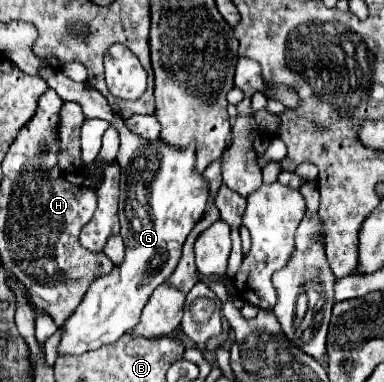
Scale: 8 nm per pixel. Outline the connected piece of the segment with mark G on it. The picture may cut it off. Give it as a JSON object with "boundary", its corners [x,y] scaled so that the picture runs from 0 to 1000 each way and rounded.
{"boundary":[[[133,173],[102,178],[102,199],[159,246],[164,262],[211,272],[227,309],[279,309],[289,330],[310,346],[310,398],[305,429],[315,435],[315,529],[310,529],[310,576],[315,576],[315,623],[326,634],[326,675],[294,712],[242,733],[221,764],[195,822],[164,848],[169,869],[154,901],[154,932],[169,927],[216,927],[227,916],[253,916],[289,890],[289,822],[367,822],[388,775],[409,749],[419,749],[461,702],[471,675],[471,649],[503,592],[534,555],[539,539],[539,471],[503,450],[508,408],[503,387],[456,393],[440,387],[424,366],[367,366],[331,340],[315,304],[294,288],[273,298],[279,262],[263,241],[232,230],[221,215],[190,215],[159,183]]]}

